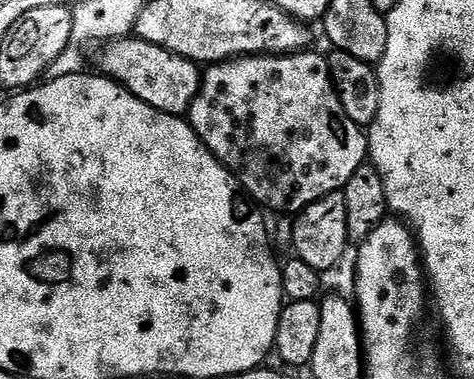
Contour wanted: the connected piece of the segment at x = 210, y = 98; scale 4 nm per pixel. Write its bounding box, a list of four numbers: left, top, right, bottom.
[186,51,368,214]

